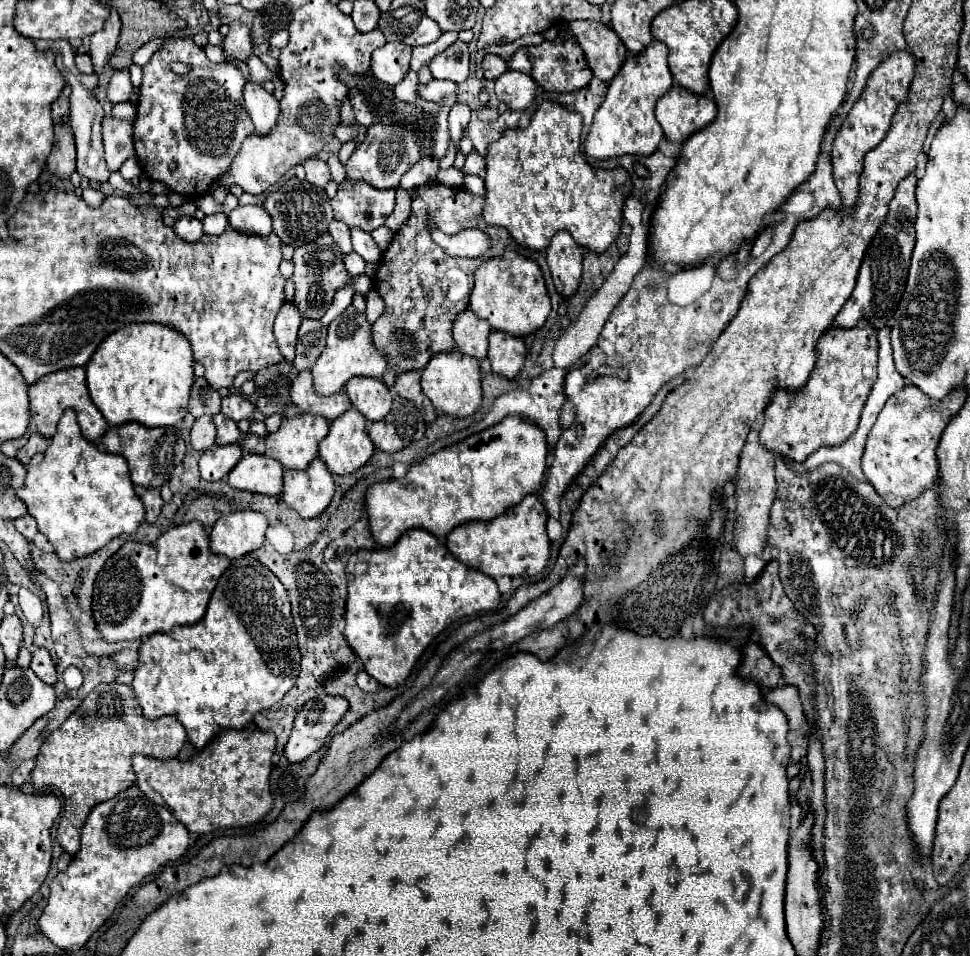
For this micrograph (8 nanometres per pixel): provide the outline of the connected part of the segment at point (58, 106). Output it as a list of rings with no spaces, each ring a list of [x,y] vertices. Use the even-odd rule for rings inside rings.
[[[58,97],[52,103],[52,119],[54,119],[54,147],[46,161],[46,169],[56,177],[68,179],[76,169],[76,145],[70,127],[70,111],[66,97]]]

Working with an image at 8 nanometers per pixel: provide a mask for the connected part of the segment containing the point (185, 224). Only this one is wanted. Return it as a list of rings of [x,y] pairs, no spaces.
[[[178,217],[174,231],[184,241],[198,241],[202,237],[202,223],[196,217]]]

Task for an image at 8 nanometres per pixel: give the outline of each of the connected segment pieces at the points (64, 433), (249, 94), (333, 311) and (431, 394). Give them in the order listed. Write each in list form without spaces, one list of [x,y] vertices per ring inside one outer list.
[[[72,409],[64,411],[46,453],[42,459],[36,455],[30,459],[26,481],[16,493],[36,519],[38,531],[54,545],[56,555],[72,561],[102,549],[122,533],[136,533],[144,519],[144,505],[134,491],[124,457],[98,451],[94,443],[82,437],[78,423],[64,421],[64,417],[76,417],[76,413]]]
[[[243,62],[237,63],[239,69],[242,69],[242,75],[246,77],[246,87],[244,87],[244,103],[246,111],[256,127],[258,135],[268,135],[272,127],[276,127],[276,121],[280,117],[280,105],[274,95],[266,93],[258,85],[248,83],[248,67]]]
[[[352,287],[340,289],[340,291],[334,295],[334,299],[332,299],[332,307],[328,307],[328,311],[324,313],[322,323],[324,323],[324,325],[330,325],[332,319],[336,319],[336,317],[352,303],[352,297],[354,297],[354,289],[352,289]]]
[[[448,351],[434,355],[422,371],[422,391],[438,411],[450,417],[470,417],[482,403],[480,387],[480,361],[460,351]]]

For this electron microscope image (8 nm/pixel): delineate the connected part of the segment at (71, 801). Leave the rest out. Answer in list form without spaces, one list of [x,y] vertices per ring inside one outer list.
[[[108,683],[108,685],[98,685],[90,695],[84,697],[80,707],[60,725],[60,729],[52,731],[48,739],[42,743],[40,753],[36,757],[36,767],[34,767],[34,777],[32,785],[34,787],[56,787],[62,791],[66,799],[66,811],[58,823],[56,829],[56,839],[62,845],[64,851],[68,853],[78,853],[80,849],[80,829],[90,813],[90,809],[106,799],[112,799],[116,793],[128,789],[134,785],[134,771],[130,765],[132,755],[148,755],[156,759],[172,759],[178,755],[186,741],[186,731],[178,723],[176,717],[160,717],[160,719],[144,719],[138,701],[132,693],[132,687],[122,685],[122,683]]]

